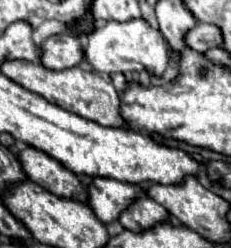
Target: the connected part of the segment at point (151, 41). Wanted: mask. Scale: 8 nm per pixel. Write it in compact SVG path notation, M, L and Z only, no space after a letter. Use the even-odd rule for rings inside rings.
M134 18L128 22L106 22L98 26L88 36L88 44L84 48L84 60L88 60L102 74L112 74L112 72L130 74L134 70L138 72L148 70L152 76L162 76L170 58L168 58L166 40L160 34L160 30L154 28L144 18Z

